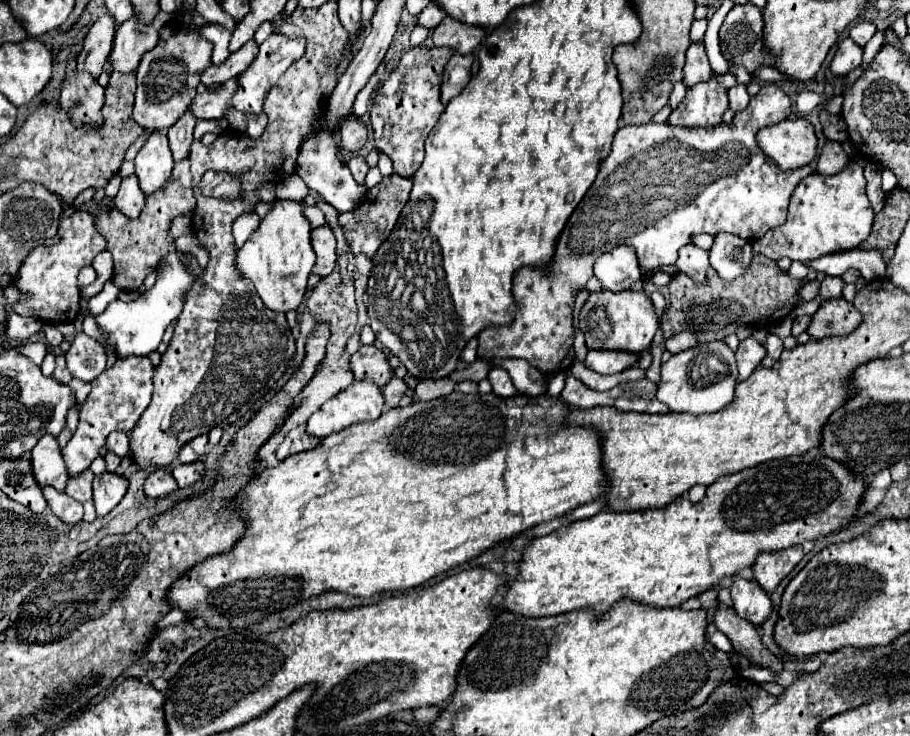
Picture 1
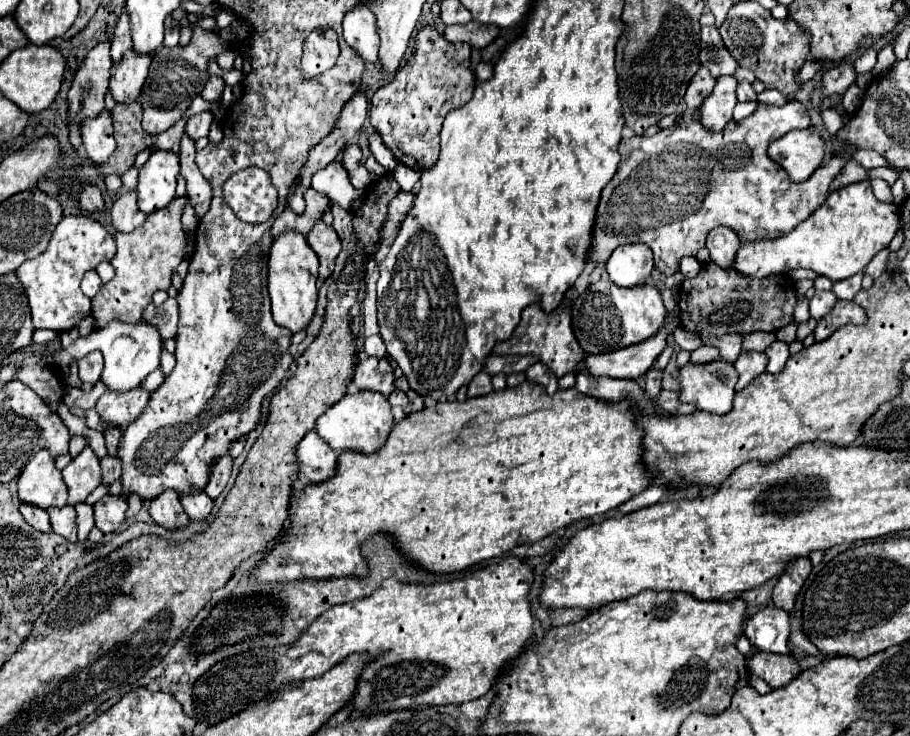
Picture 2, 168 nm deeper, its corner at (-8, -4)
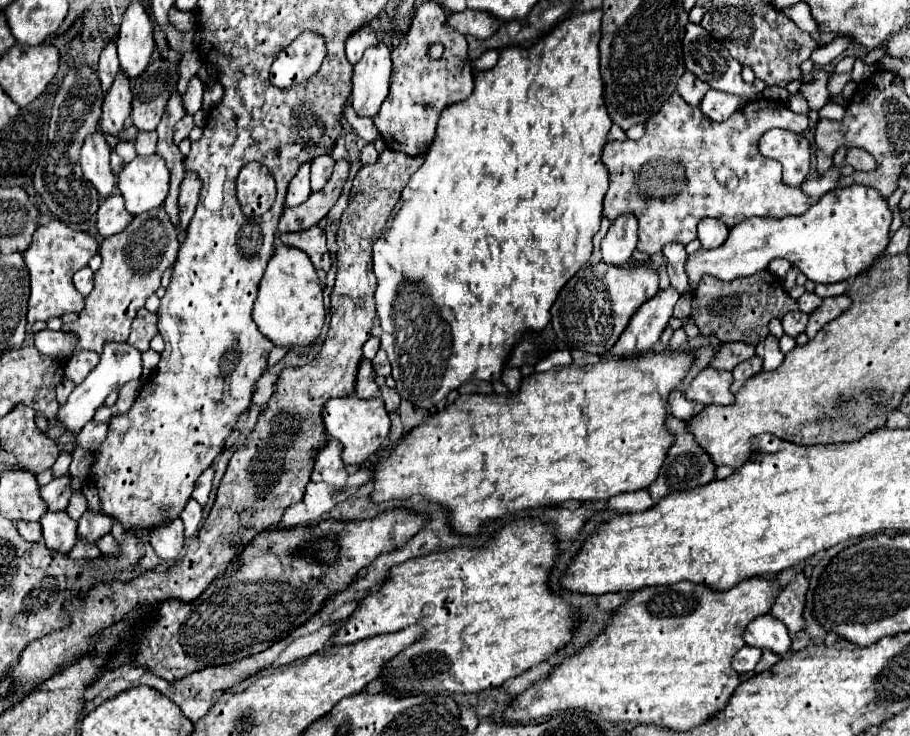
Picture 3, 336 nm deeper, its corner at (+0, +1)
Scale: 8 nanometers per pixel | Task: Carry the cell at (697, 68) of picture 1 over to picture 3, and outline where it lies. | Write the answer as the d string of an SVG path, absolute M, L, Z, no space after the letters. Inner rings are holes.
M685 71L677 83L677 91L681 93L681 97L689 103L689 105L699 105L705 97L705 93L709 91L709 85L705 85L701 79L693 77L693 73Z

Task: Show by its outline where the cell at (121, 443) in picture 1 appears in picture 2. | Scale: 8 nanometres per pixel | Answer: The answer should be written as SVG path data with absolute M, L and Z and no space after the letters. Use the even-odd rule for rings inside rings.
M107 430L105 442L107 442L107 452L109 452L111 456L117 456L119 440L121 440L121 430Z

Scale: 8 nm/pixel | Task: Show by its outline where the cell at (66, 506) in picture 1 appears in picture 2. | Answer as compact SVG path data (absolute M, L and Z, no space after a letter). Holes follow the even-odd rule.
M63 506L63 508L55 508L47 510L49 518L51 518L51 528L65 536L69 542L77 540L77 522L75 522L75 508L73 506Z

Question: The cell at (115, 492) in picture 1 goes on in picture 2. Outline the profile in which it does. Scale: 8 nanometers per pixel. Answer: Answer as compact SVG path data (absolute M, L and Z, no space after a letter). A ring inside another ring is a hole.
M105 494L99 502L95 502L95 526L103 532L103 534L111 534L115 532L121 522L125 520L125 512L127 512L127 500L123 494L119 496L111 496Z

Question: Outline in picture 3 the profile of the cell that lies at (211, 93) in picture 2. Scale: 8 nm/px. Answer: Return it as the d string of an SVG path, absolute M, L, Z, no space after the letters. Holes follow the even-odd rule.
M193 77L187 85L185 95L183 95L183 109L185 109L187 115L195 115L201 109L203 91L205 91L205 85L197 77Z

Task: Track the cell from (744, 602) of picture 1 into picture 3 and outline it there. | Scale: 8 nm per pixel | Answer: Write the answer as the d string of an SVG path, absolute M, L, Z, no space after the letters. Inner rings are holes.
M761 615L749 623L749 627L745 629L745 641L751 647L767 649L775 655L785 655L791 647L787 627L771 615Z

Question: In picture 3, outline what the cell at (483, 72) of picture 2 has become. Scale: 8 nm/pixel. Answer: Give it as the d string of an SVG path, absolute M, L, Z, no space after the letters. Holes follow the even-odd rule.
M496 50L485 51L477 60L473 62L474 72L485 71L494 67L499 59Z

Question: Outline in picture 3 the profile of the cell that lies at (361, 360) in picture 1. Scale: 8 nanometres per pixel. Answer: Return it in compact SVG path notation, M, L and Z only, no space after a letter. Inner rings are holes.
M363 359L361 365L359 365L359 375L357 375L355 395L357 395L359 399L379 397L379 387L377 387L377 383L375 383L375 371L373 371L369 359Z

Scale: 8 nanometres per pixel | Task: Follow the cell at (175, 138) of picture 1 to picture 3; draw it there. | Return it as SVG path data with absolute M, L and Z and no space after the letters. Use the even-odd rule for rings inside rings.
M187 173L185 181L181 183L181 193L179 193L179 219L181 219L181 229L187 229L197 201L199 201L199 191L201 191L201 181L197 179L197 175Z

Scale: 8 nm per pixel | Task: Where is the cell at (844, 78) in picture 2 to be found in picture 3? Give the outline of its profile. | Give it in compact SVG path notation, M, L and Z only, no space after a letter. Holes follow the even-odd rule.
M815 71L811 83L803 83L799 93L807 99L809 109L819 111L825 103L827 103L827 81L829 81L829 73L827 71Z

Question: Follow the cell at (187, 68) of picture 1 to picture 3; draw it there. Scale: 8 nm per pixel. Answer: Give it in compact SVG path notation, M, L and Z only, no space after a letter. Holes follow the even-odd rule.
M153 59L143 75L131 81L133 113L131 121L139 131L153 131L165 111L171 91L177 85L177 65Z

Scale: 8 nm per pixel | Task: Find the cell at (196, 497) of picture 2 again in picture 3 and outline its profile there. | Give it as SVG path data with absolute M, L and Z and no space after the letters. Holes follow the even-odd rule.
M191 499L189 503L187 503L187 507L185 507L185 511L181 513L181 521L185 523L185 537L191 537L195 531L197 531L197 527L199 527L199 521L201 521L201 507L199 507L199 503L195 501L195 499Z

